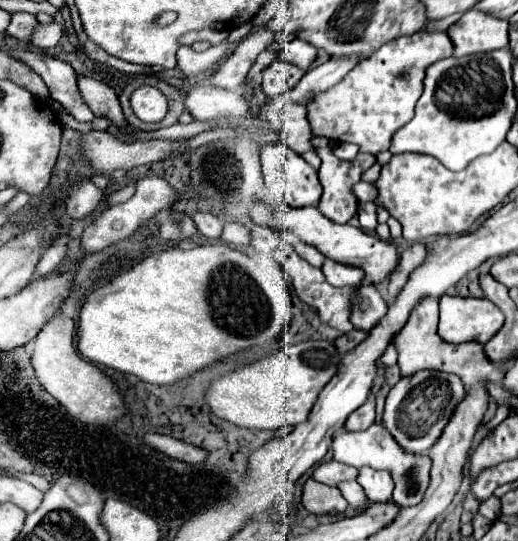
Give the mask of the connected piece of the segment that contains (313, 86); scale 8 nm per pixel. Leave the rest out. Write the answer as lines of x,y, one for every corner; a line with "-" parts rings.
329,57
329,61
325,61
319,67
309,69
301,81
295,85
295,89
287,91
285,95
281,95
277,101
271,101
265,105
261,117
269,111
269,107
283,107
287,101
295,101
295,103
307,103
311,101
317,93
333,87
335,83
339,83
363,57

